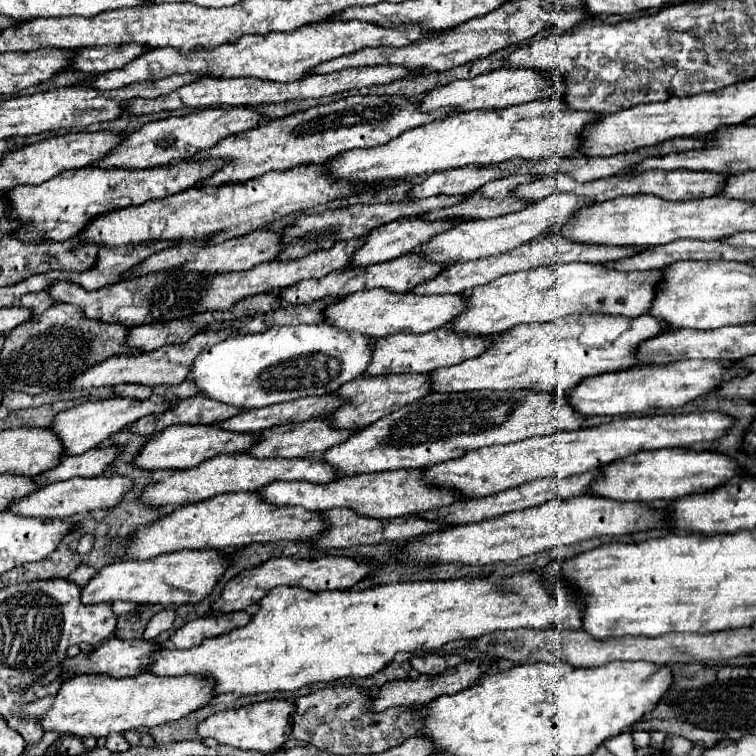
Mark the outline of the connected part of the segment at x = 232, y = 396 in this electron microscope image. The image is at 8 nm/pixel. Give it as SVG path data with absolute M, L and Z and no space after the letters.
M330 323L272 327L264 333L234 335L202 351L194 361L190 377L202 395L214 401L244 409L268 407L270 403L334 393L340 385L366 373L372 349L374 337L358 331L344 331Z

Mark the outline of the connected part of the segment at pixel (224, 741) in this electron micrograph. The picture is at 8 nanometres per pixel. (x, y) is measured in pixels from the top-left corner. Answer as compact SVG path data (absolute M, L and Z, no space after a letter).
M266 699L266 701L250 703L246 707L214 713L212 717L208 717L198 725L198 733L202 739L208 739L208 737L216 739L220 745L232 745L238 749L254 749L254 751L270 753L270 751L278 751L292 735L292 727L290 727L292 715L294 715L294 703L286 699Z

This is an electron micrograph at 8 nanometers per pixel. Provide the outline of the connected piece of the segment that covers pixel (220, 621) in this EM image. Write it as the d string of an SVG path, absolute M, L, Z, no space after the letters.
M246 611L206 615L206 617L188 621L178 631L174 631L174 635L170 639L176 649L190 649L190 647L200 645L204 639L212 639L212 637L224 635L228 631L234 631L238 627L244 627L246 623L250 623L250 619L252 617Z

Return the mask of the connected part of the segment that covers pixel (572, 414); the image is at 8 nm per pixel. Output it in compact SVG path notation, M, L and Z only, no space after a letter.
M564 391L430 393L424 399L410 403L354 433L346 443L334 445L330 451L322 453L322 459L334 465L340 475L416 467L422 469L458 459L480 447L508 445L534 435L580 429L582 421L584 417L570 407Z

